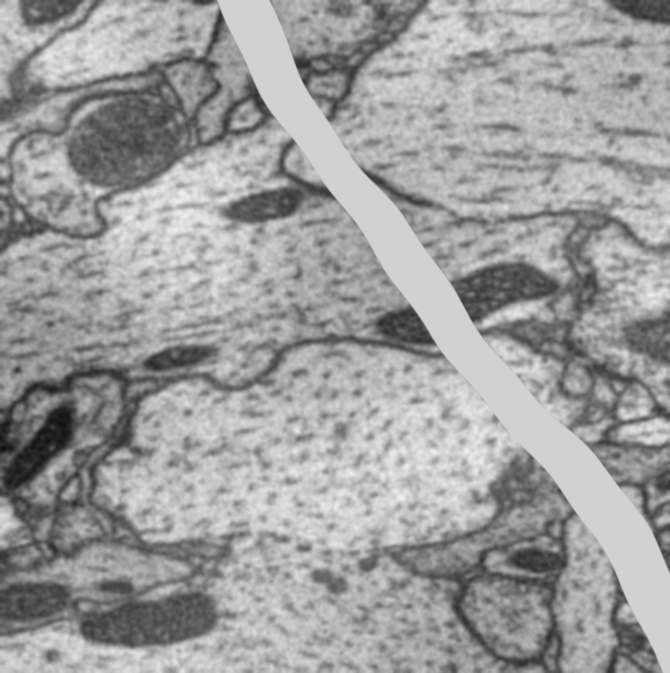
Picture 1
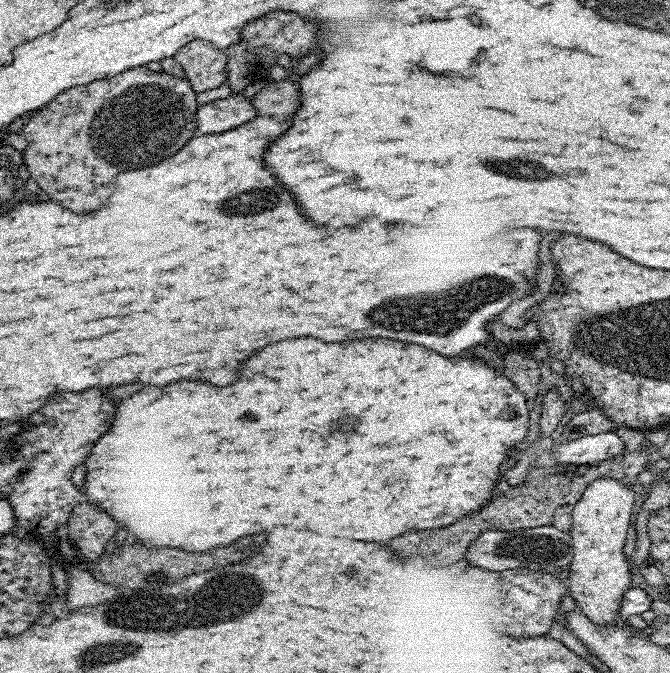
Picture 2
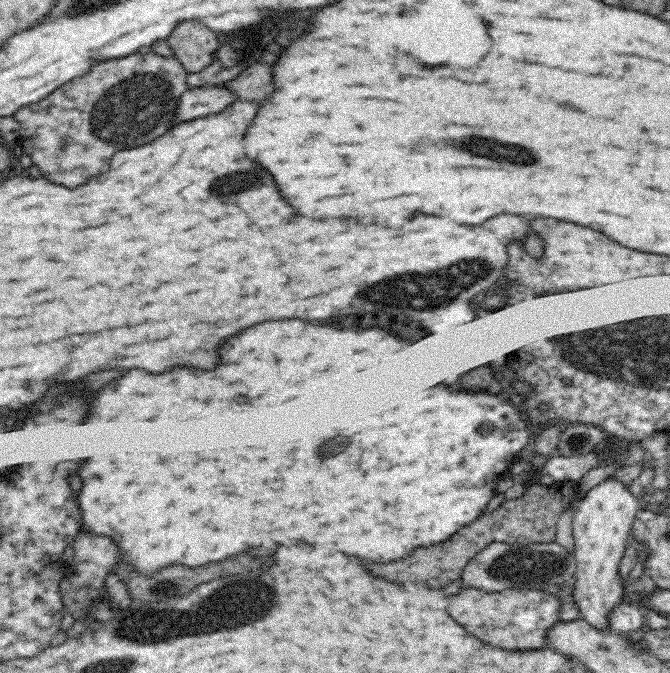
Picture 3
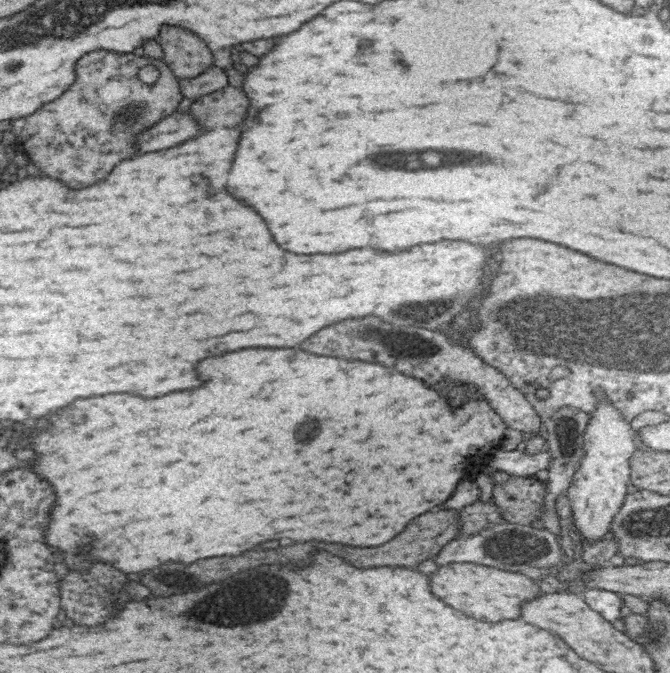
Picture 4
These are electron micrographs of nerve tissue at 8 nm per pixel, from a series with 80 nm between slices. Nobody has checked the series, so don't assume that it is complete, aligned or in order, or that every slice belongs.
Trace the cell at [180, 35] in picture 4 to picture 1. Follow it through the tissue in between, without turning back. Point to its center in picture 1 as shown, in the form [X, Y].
[191, 80]

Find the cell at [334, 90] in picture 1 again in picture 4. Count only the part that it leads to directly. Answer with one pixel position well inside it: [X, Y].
[227, 107]

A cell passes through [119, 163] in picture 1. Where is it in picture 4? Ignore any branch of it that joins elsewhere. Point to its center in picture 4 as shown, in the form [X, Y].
[91, 128]

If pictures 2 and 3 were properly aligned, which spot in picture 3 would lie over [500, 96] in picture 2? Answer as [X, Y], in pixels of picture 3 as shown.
[498, 87]

